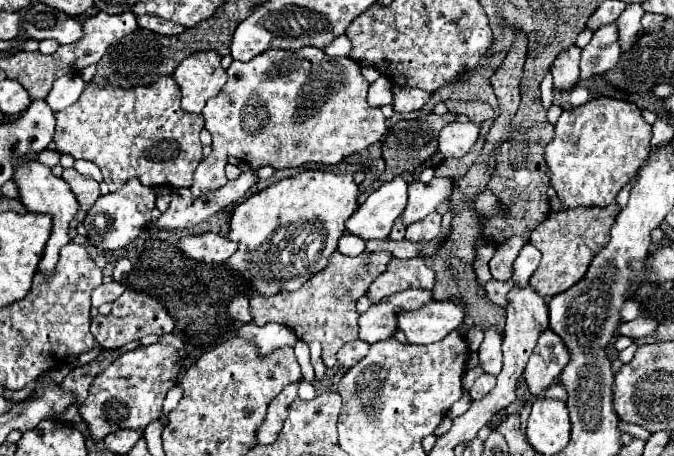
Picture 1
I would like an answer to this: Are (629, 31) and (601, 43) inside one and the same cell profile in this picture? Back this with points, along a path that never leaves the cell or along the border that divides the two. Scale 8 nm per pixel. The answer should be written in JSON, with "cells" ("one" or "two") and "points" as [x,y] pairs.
{"cells":"two","points":[[616,22],[619,28],[618,42],[620,45],[621,53]]}

